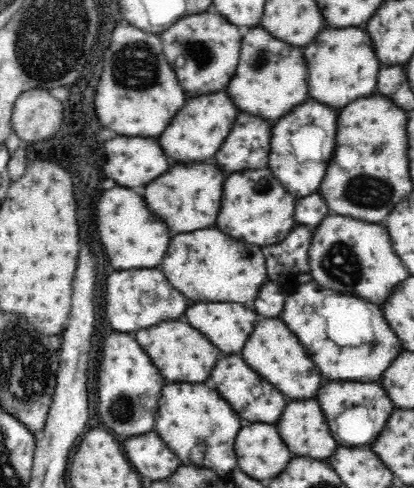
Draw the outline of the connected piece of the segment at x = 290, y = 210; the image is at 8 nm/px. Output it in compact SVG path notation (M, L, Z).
M254 169L254 171L238 171L232 173L226 181L226 195L222 199L222 215L218 217L218 227L222 231L230 231L230 235L238 239L246 239L248 243L267 246L286 239L296 225L296 197L288 193L286 188L270 169Z

